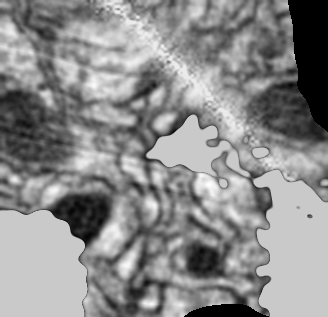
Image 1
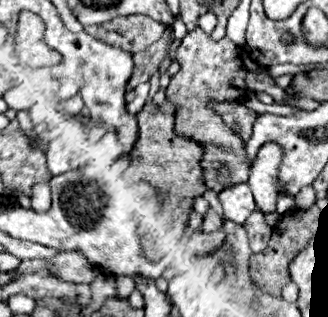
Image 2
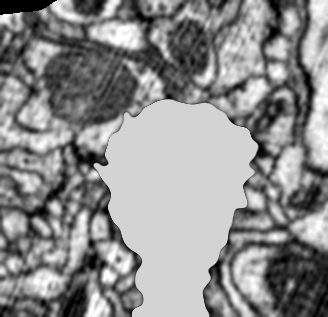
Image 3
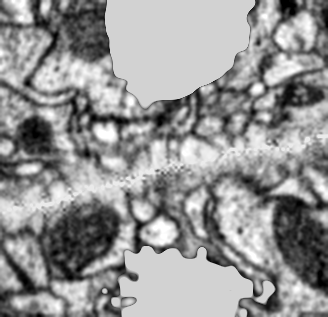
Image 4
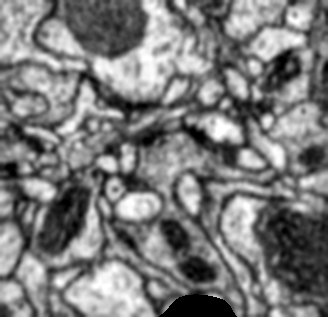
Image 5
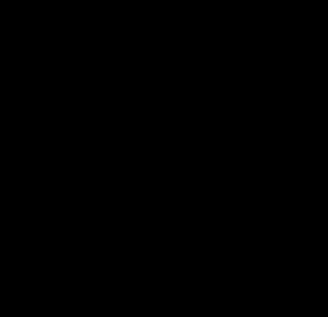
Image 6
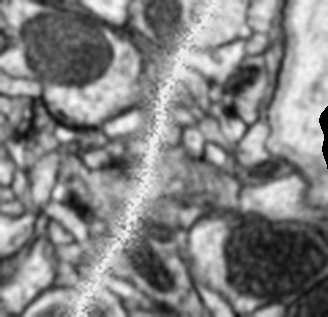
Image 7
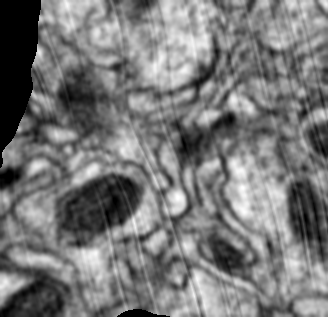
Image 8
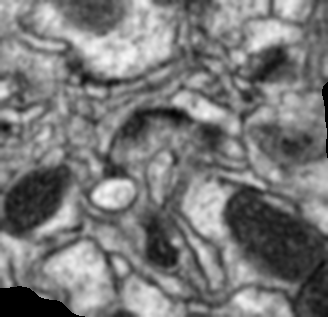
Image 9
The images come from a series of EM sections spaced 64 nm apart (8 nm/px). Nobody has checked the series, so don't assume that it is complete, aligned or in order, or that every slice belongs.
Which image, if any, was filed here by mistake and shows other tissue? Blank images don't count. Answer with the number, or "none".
2

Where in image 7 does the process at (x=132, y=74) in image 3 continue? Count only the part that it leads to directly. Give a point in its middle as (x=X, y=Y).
(x=90, y=74)

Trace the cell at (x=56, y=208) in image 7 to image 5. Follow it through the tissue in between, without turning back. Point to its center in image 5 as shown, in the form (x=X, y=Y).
(x=115, y=186)

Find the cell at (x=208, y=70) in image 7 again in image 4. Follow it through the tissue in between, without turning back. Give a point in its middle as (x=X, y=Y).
(x=282, y=68)

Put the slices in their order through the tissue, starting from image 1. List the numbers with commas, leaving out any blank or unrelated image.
1, 8, 4, 9, 5, 3, 7

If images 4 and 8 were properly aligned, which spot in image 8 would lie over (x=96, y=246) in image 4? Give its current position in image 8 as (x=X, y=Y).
(x=114, y=215)

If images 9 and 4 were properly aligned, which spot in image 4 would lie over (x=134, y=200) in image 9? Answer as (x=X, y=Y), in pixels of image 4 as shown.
(x=180, y=236)

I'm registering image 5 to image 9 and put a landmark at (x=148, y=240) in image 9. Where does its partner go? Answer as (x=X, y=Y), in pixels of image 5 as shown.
(x=183, y=258)

